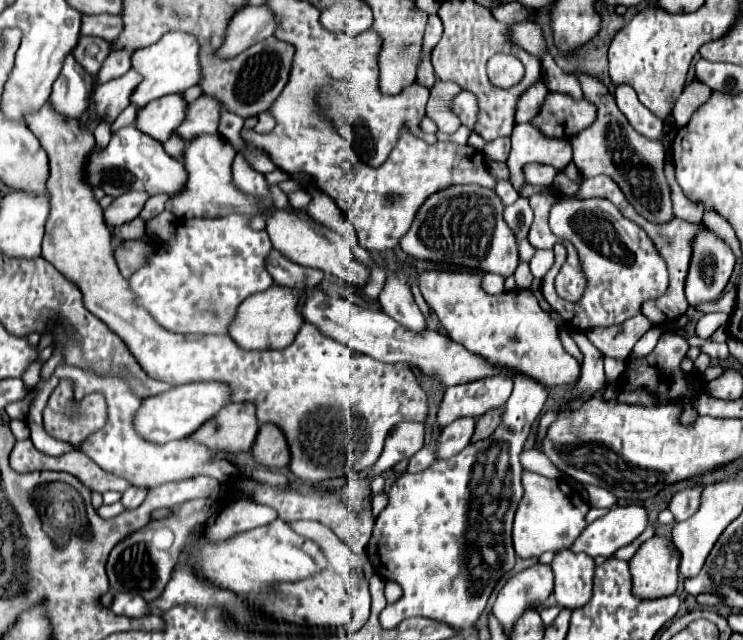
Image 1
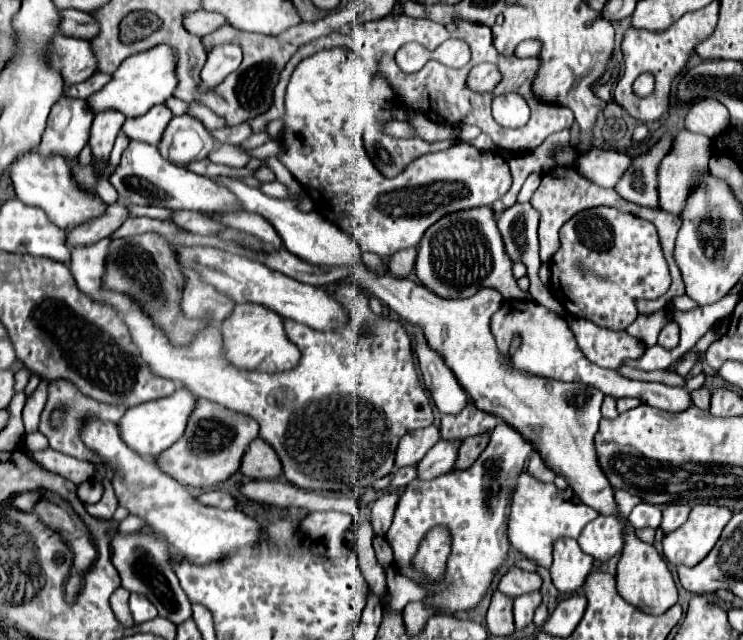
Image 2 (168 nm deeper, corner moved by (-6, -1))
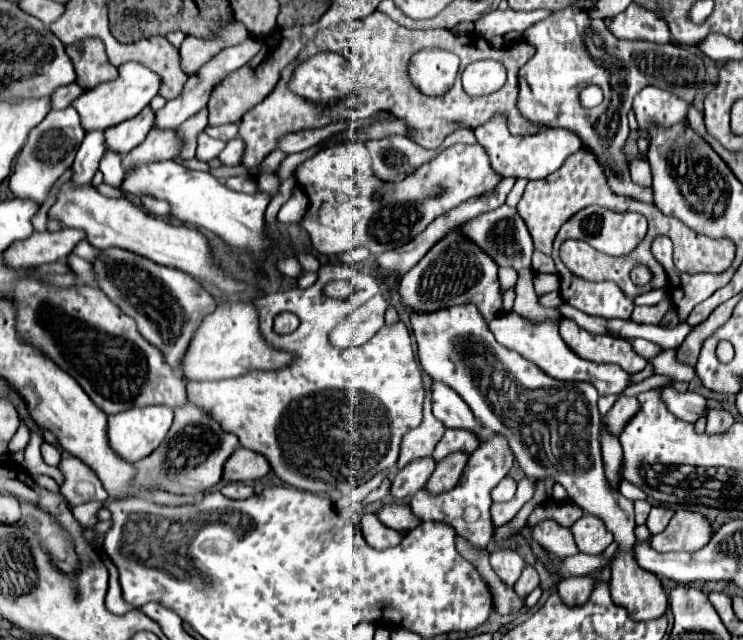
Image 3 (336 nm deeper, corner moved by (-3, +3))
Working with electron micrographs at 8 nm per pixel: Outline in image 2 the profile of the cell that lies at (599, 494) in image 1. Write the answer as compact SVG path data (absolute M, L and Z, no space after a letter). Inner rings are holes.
M641 502L641 504L637 504L637 506L633 508L633 512L631 512L629 518L631 518L631 524L633 524L635 528L645 528L645 526L649 526L649 528L659 528L661 510L659 510L657 506L651 506L651 504Z

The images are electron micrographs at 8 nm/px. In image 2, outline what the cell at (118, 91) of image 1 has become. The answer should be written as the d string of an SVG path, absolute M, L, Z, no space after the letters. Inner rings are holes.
M105 110L105 112L99 112L95 116L93 126L91 126L91 138L89 138L95 178L103 170L103 166L107 164L109 152L113 150L115 136L119 134L123 122L125 122L125 116L121 112L115 112L115 110L109 110L109 112Z

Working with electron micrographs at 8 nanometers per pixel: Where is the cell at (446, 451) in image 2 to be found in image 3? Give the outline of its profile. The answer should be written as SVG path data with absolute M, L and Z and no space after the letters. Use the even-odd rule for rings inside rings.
M426 456L426 458L418 458L418 460L410 462L408 466L404 466L402 470L398 470L392 480L392 496L396 500L402 500L402 498L408 498L414 492L418 492L418 488L424 488L428 478L432 476L434 468L436 468L434 458Z

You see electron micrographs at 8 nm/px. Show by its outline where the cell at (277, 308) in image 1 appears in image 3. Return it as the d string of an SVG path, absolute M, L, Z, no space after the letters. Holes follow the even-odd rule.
M222 302L206 316L202 328L196 330L190 342L190 352L182 362L182 374L186 380L220 380L236 378L254 370L282 370L294 362L294 354L268 344L260 332L258 308L250 302Z

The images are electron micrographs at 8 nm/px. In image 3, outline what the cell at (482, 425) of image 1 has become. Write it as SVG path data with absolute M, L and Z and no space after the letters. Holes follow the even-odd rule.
M452 452L450 456L446 456L444 460L440 460L436 464L436 470L426 484L426 490L434 492L434 494L442 494L442 492L454 488L454 484L460 480L460 474L466 464L468 464L466 452Z

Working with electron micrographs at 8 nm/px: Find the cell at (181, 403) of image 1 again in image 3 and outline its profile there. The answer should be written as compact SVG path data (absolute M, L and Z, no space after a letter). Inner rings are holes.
M142 406L142 408L130 408L120 414L108 416L108 432L110 442L122 456L136 462L146 458L150 452L154 452L166 438L168 430L172 426L172 408L170 406Z

